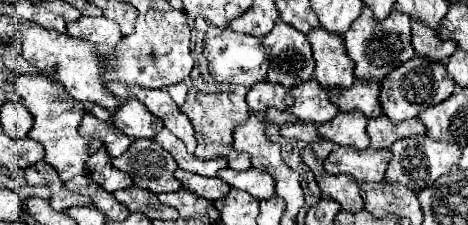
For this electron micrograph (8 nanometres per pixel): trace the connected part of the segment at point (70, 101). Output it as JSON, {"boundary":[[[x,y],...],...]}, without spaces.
{"boundary":[[[22,74],[16,80],[18,90],[24,98],[26,108],[32,112],[34,116],[34,126],[28,132],[28,138],[40,142],[46,150],[46,162],[50,166],[54,166],[54,170],[58,172],[60,180],[66,182],[78,174],[84,172],[84,164],[86,160],[102,146],[98,140],[86,140],[78,134],[78,126],[80,120],[84,118],[84,104],[76,102],[74,98],[70,98],[60,84],[48,80],[46,76],[38,76],[38,74]]]}

